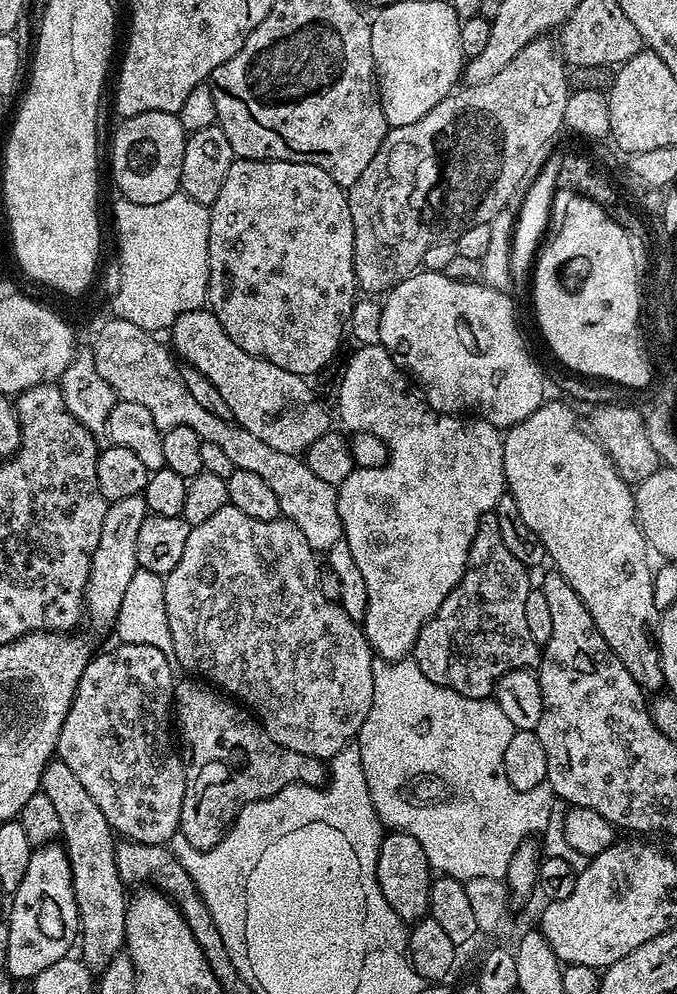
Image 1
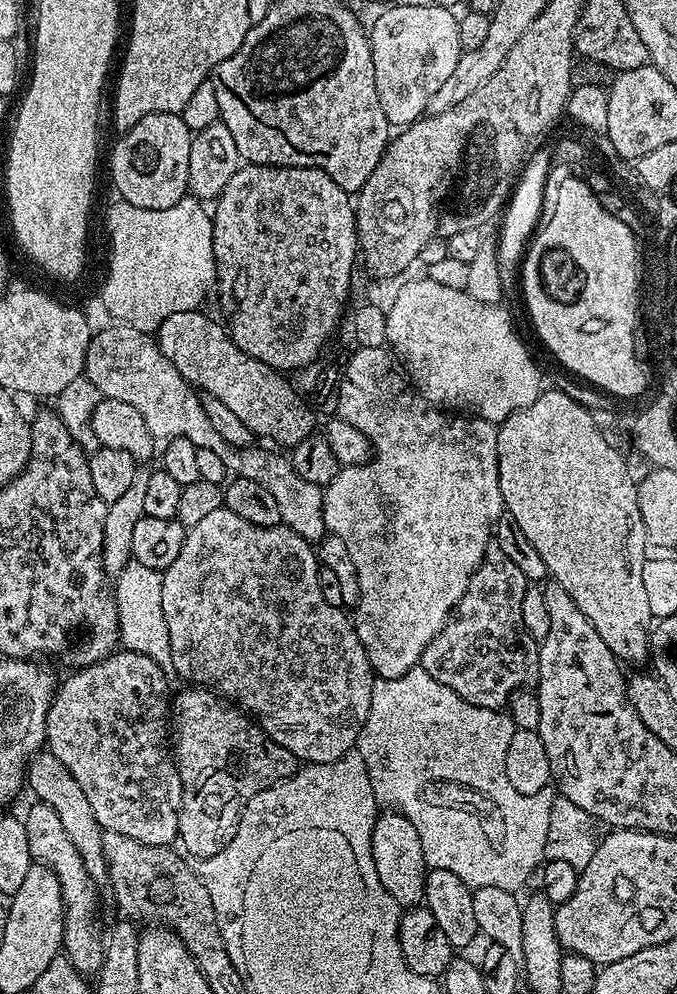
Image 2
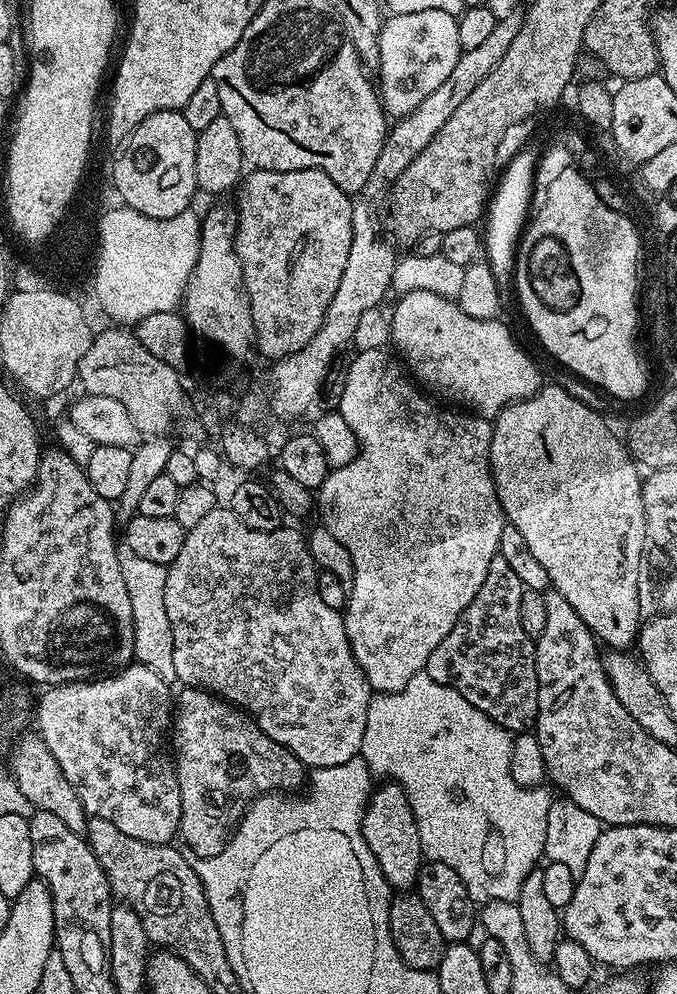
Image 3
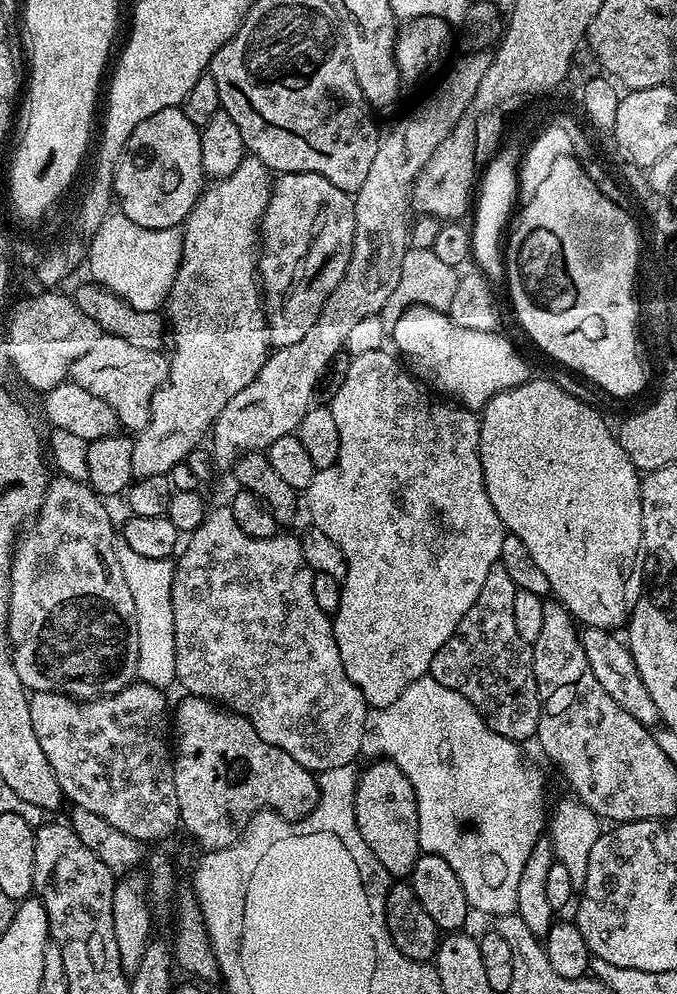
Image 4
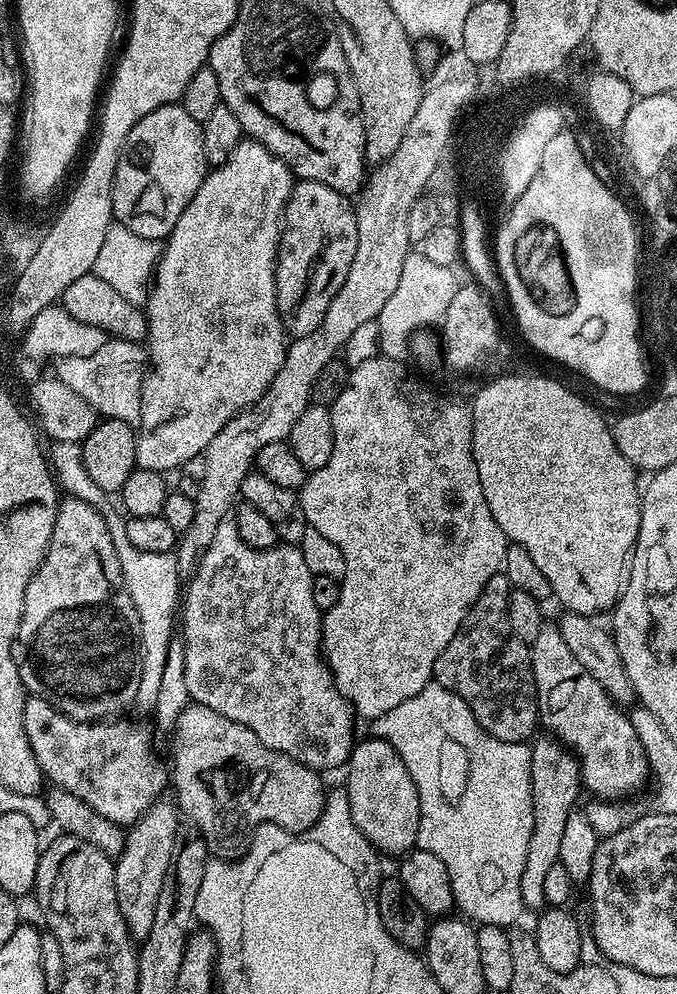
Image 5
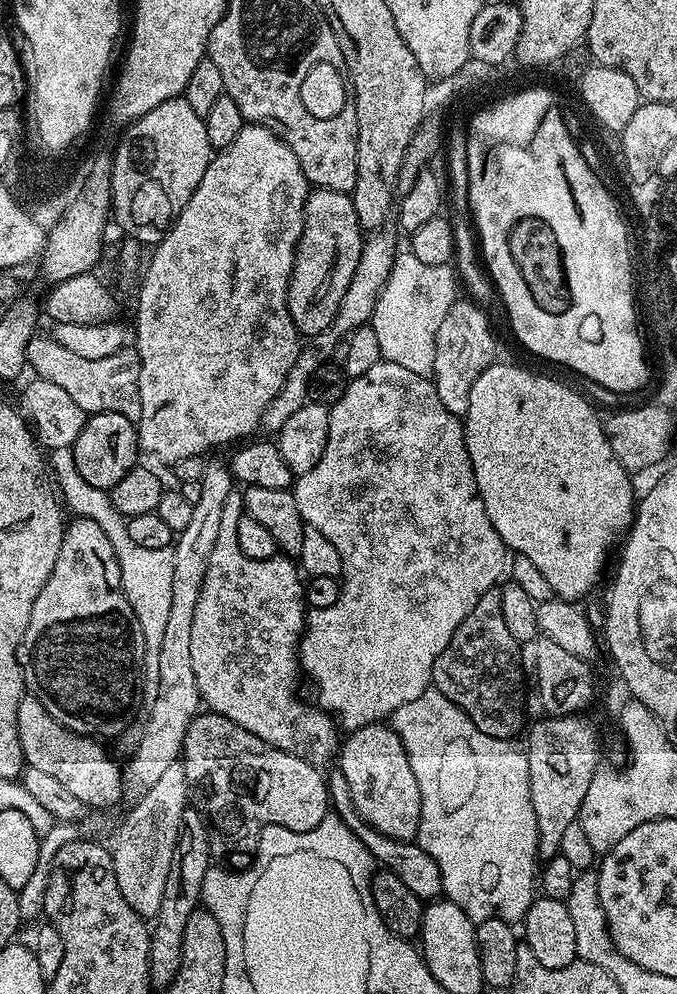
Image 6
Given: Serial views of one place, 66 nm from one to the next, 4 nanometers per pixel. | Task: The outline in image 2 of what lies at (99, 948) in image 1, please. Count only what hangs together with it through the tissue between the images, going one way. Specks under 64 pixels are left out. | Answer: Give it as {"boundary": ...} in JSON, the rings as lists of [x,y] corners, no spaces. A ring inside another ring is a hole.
{"boundary":[[[41,750],[28,764],[26,788],[29,793],[32,791],[36,795],[33,797],[39,803],[50,806],[50,810],[58,814],[62,826],[66,826],[66,834],[70,834],[70,842],[74,842],[74,850],[82,854],[90,878],[97,882],[107,881],[108,867],[102,850],[102,838],[105,831],[100,827],[98,818],[94,818],[94,809],[90,806],[90,801],[87,800],[82,786],[74,782],[74,774],[70,774],[70,770],[66,770],[66,766],[62,766],[62,762],[58,762],[58,758],[54,758],[52,752]]]}

